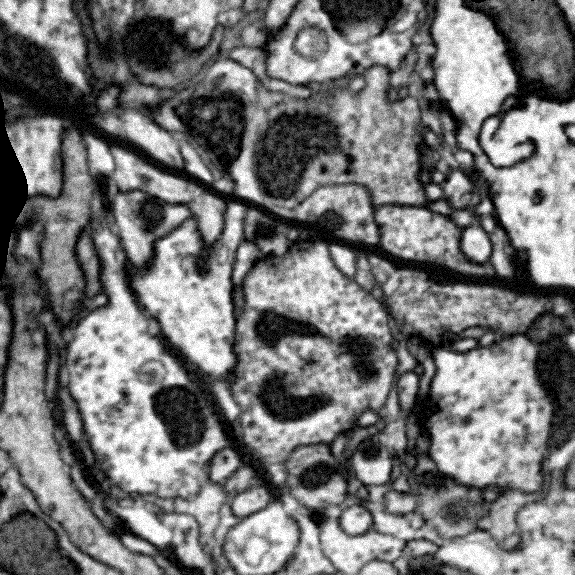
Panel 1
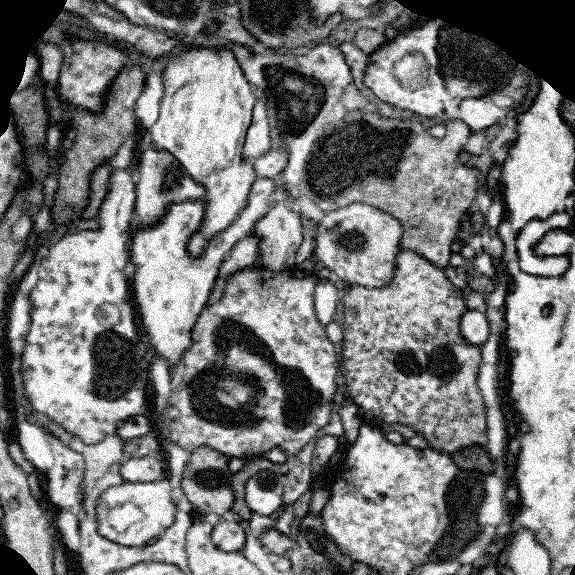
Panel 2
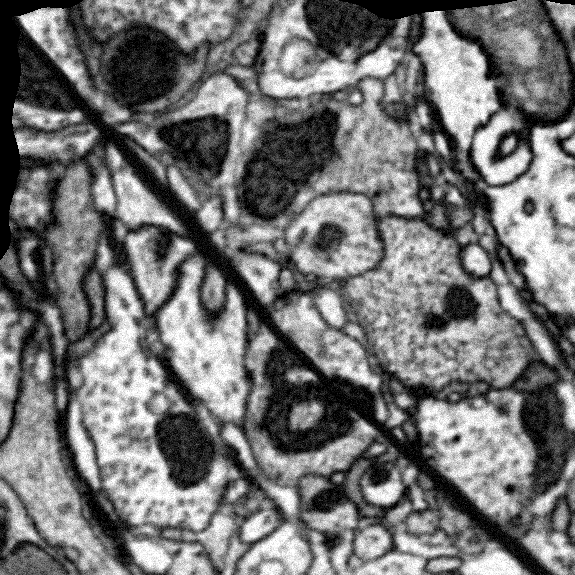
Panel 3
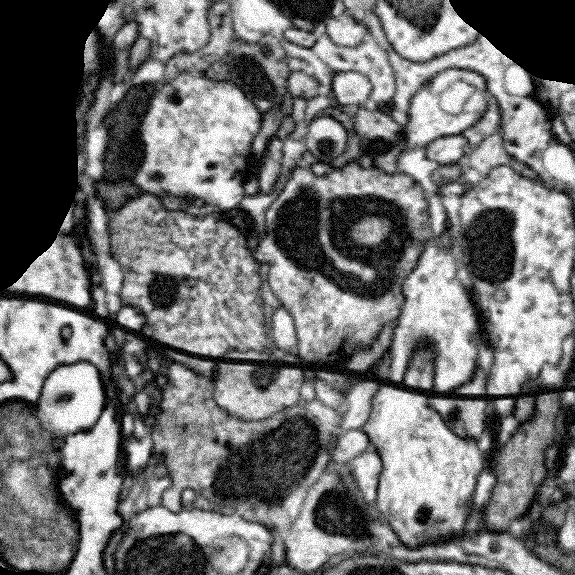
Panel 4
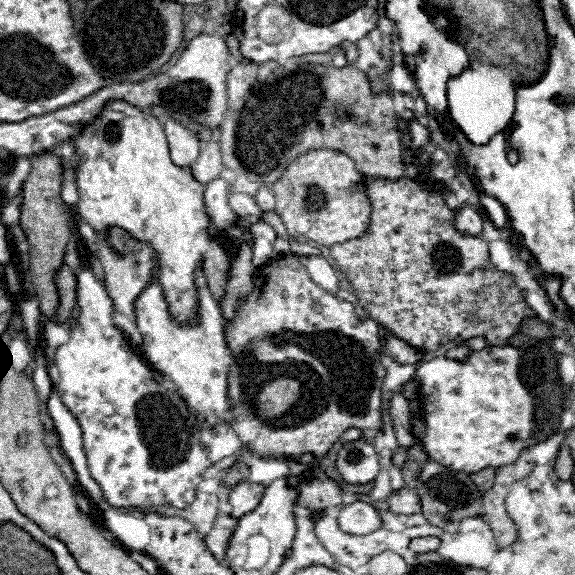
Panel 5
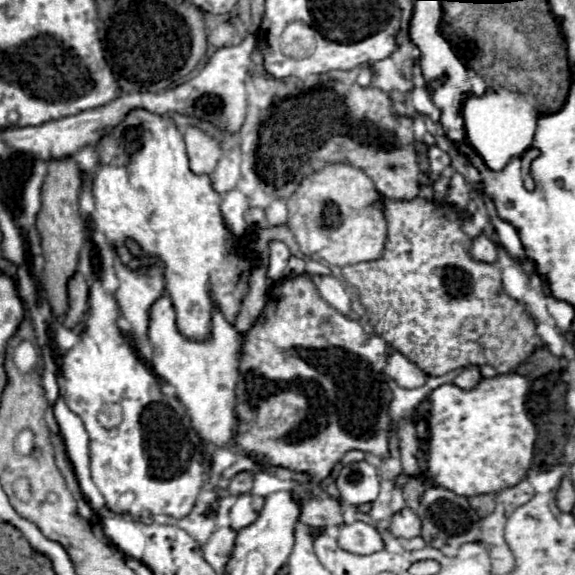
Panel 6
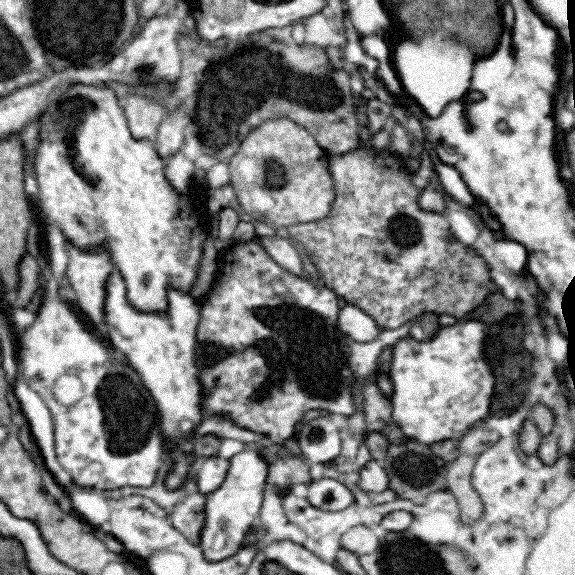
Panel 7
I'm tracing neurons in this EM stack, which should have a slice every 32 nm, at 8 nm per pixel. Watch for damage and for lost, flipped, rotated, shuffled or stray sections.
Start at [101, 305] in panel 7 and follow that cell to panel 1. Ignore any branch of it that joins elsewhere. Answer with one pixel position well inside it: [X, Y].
[142, 221]

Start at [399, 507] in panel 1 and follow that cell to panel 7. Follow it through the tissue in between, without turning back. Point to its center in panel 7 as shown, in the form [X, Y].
[374, 479]

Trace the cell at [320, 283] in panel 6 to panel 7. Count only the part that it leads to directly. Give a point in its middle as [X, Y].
[279, 249]

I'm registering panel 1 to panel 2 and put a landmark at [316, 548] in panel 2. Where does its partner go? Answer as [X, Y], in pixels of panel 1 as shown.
[442, 491]

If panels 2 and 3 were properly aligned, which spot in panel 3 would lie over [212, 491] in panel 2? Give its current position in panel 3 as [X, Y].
[332, 511]

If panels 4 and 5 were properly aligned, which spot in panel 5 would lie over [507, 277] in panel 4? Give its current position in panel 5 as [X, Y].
[136, 406]

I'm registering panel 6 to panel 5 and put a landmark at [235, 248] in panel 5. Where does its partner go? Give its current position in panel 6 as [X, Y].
[247, 262]

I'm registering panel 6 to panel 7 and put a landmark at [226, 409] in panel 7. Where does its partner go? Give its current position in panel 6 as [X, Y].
[266, 444]

